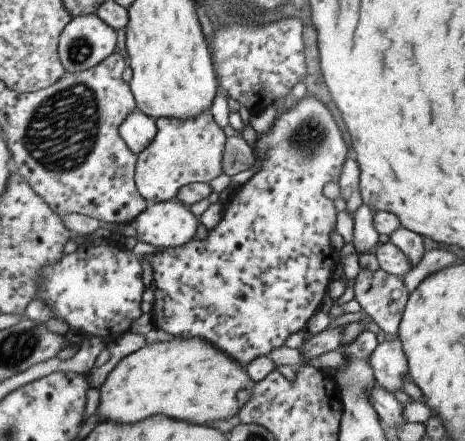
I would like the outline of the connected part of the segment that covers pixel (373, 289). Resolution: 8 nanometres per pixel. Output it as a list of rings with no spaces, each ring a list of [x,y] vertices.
[[[381,269],[359,271],[354,278],[353,299],[379,327],[384,335],[395,337],[408,290],[401,277],[387,274]]]

